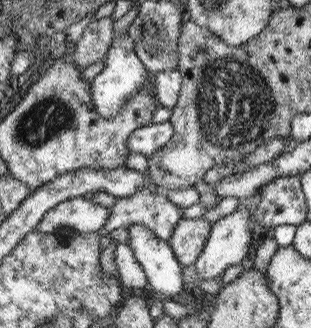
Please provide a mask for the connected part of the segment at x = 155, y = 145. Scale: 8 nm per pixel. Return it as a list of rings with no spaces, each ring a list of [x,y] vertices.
[[[169,120],[157,122],[157,124],[153,122],[131,134],[129,148],[131,148],[131,152],[141,154],[149,160],[153,152],[159,152],[171,140],[171,136],[173,136],[173,126]]]

